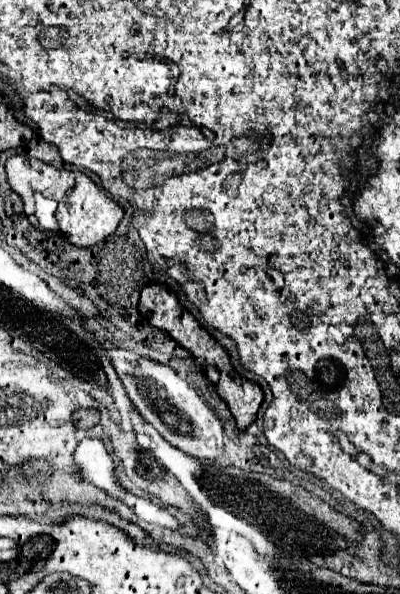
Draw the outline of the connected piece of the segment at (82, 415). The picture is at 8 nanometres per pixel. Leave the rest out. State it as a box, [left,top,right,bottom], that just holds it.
[72,409,100,429]

